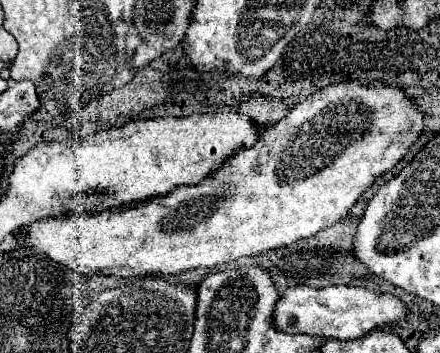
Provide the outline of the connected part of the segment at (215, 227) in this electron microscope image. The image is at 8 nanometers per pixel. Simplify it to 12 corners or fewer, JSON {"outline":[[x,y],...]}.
{"outline":[[318,89],[198,185],[36,221],[78,273],[178,275],[340,221],[424,131]]}

